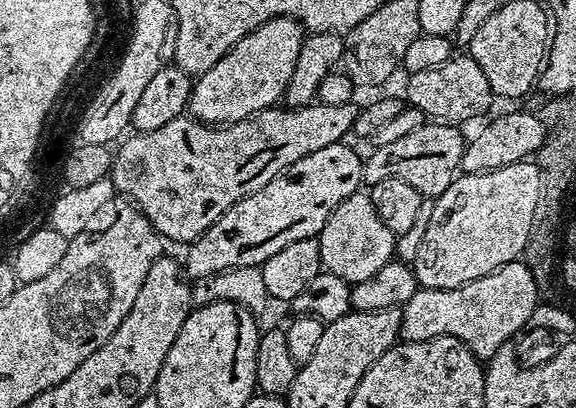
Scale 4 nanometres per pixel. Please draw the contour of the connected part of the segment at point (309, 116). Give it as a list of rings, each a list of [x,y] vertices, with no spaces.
[[[311,103],[297,107],[271,107],[221,127],[204,125],[183,115],[172,119],[172,123],[164,123],[164,127],[156,127],[156,131],[135,132],[134,137],[127,136],[117,146],[118,153],[116,149],[113,154],[108,176],[115,190],[121,196],[123,193],[124,196],[131,197],[135,201],[131,202],[138,212],[146,216],[151,227],[161,233],[167,242],[189,243],[195,241],[239,199],[256,192],[257,189],[263,189],[275,175],[292,163],[304,159],[304,155],[320,151],[320,147],[339,144],[345,138],[342,136],[353,130],[358,111],[359,106],[354,103]]]

